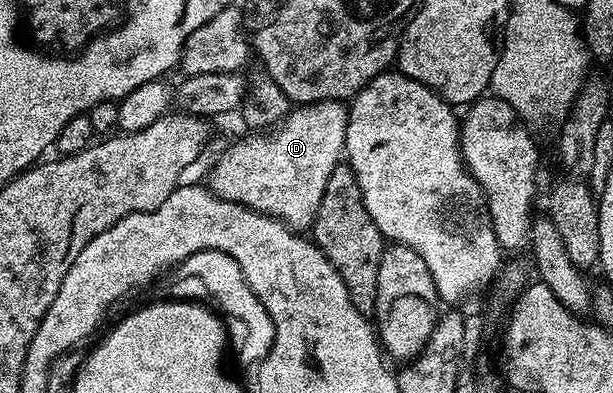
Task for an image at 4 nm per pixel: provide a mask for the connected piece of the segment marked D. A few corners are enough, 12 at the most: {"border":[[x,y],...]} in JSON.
{"border":[[348,105],[292,107],[210,165],[223,200],[307,230]]}

